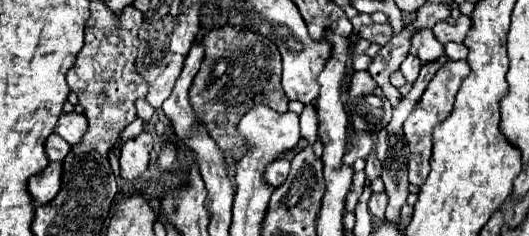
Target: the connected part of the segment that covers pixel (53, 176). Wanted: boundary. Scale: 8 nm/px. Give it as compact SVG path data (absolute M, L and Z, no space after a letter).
M49 162L43 172L29 178L27 188L31 192L31 202L35 208L55 198L55 194L59 192L59 180L61 180L61 162Z

